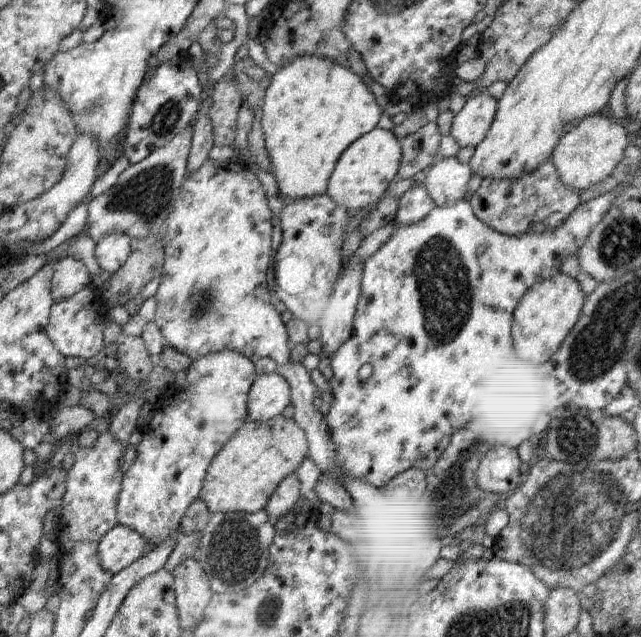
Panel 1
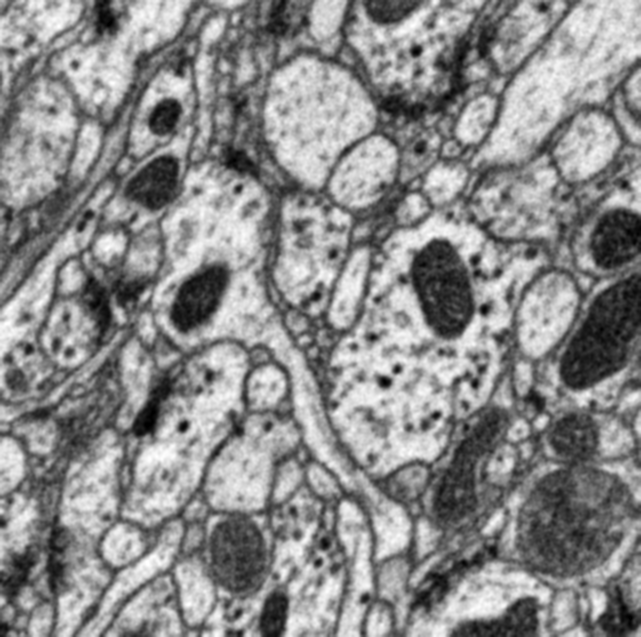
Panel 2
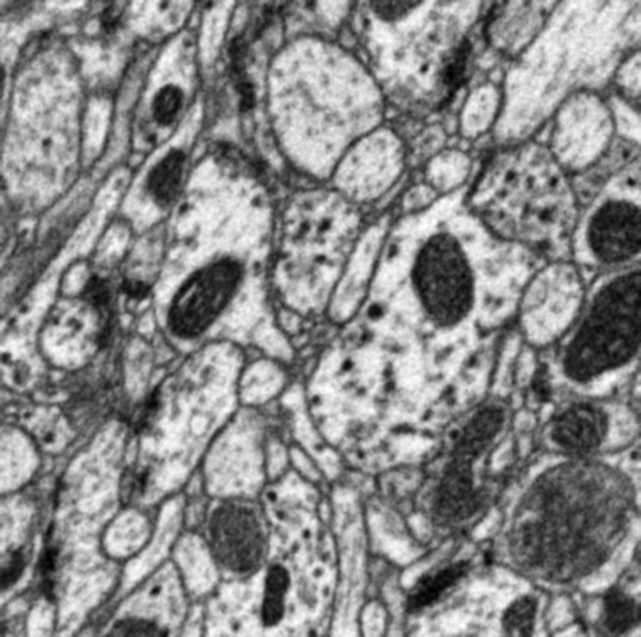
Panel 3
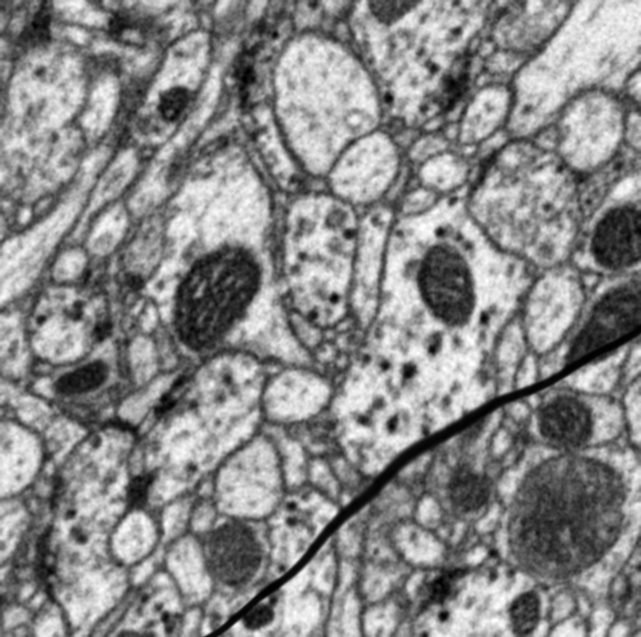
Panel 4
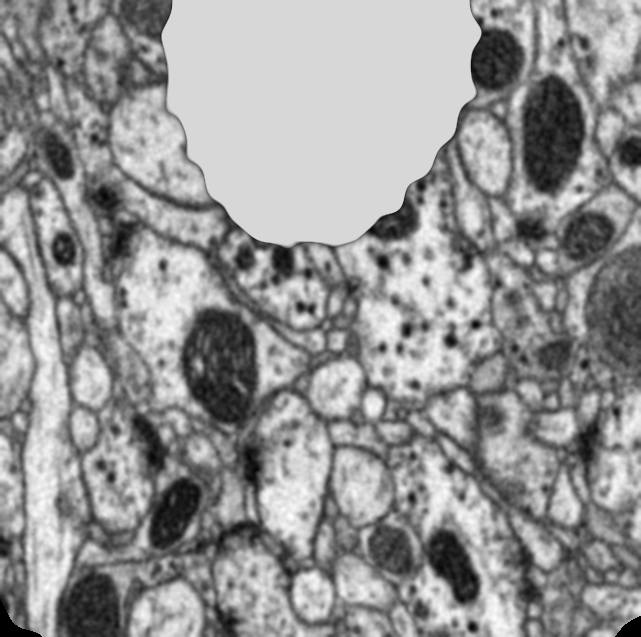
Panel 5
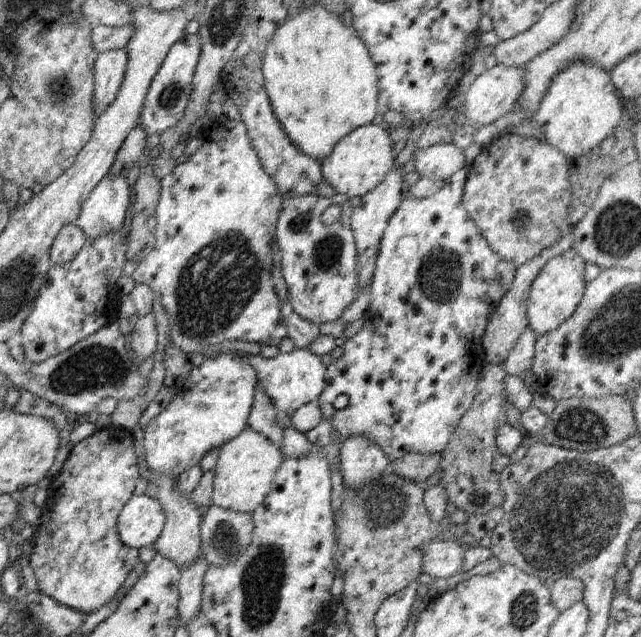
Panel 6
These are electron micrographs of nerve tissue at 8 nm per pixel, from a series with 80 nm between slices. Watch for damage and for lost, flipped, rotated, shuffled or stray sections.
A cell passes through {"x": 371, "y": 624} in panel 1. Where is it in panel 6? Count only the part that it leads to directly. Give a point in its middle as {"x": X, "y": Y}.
{"x": 391, "y": 619}

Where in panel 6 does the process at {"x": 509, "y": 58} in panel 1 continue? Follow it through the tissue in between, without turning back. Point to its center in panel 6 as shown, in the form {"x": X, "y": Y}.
{"x": 514, "y": 10}

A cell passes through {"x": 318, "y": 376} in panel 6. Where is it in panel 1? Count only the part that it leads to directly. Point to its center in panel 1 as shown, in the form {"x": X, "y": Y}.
{"x": 270, "y": 398}

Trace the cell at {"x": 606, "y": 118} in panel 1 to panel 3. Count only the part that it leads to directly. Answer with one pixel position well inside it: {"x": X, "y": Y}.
{"x": 583, "y": 127}

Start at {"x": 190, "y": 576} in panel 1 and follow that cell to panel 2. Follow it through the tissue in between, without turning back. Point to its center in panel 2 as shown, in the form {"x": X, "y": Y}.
{"x": 198, "y": 593}

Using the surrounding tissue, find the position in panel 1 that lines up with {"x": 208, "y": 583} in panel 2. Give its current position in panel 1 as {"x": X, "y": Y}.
{"x": 203, "y": 576}

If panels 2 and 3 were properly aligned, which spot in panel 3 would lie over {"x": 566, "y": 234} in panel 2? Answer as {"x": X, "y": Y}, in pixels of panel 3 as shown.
{"x": 565, "y": 229}

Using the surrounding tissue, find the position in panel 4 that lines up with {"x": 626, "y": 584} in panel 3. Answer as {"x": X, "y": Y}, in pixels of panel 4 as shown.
{"x": 625, "y": 580}

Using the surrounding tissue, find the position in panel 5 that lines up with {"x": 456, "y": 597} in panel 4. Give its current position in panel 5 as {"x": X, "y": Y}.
{"x": 603, "y": 444}

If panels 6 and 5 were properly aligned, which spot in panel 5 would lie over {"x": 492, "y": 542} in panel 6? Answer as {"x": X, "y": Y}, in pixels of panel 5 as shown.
{"x": 596, "y": 379}

